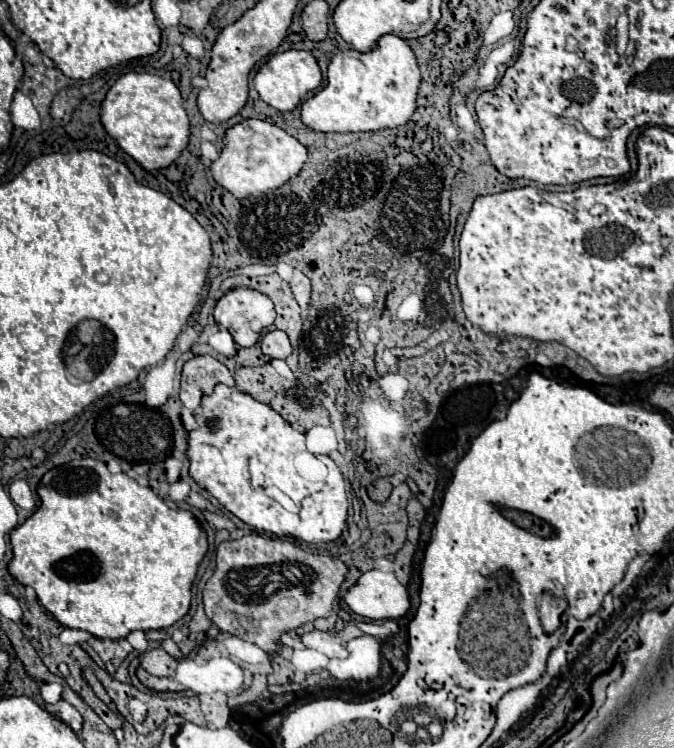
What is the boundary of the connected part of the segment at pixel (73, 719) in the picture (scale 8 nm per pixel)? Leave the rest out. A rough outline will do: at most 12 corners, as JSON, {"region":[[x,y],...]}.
{"region":[[66,700],[46,704],[74,732],[82,730],[82,716]]}

